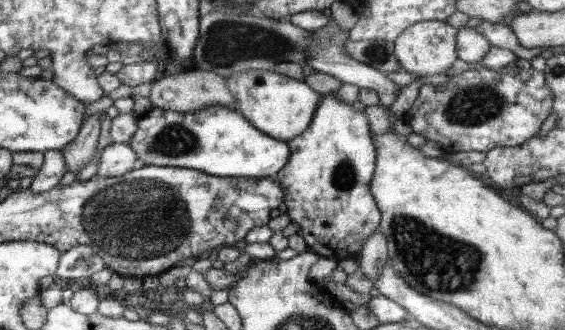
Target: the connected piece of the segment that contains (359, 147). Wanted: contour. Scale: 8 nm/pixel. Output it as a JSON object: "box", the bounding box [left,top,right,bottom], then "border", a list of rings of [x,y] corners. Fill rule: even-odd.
{"box":[277,91,382,261],"border":[[[338,91],[322,93],[319,95],[320,101],[318,111],[315,113],[314,120],[311,121],[310,127],[307,132],[300,134],[300,136],[294,137],[289,140],[288,146],[291,147],[291,157],[288,160],[287,165],[277,173],[278,180],[282,182],[286,197],[284,203],[288,208],[288,216],[292,223],[298,223],[300,229],[297,231],[307,243],[309,249],[317,253],[321,257],[329,257],[337,261],[353,257],[359,252],[359,249],[363,247],[367,239],[378,229],[382,222],[382,211],[379,209],[378,202],[375,200],[375,196],[371,193],[371,179],[375,175],[378,149],[375,145],[375,139],[371,133],[370,121],[364,112],[356,111],[352,104],[348,104],[340,99]]]}

